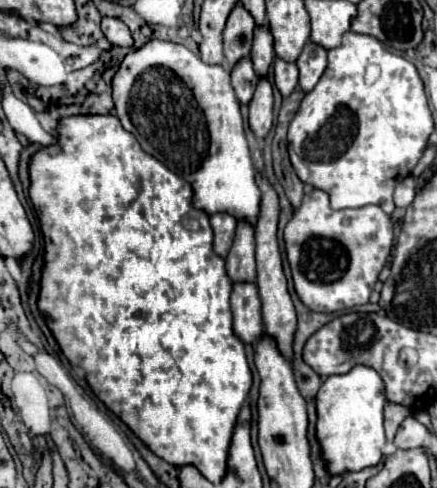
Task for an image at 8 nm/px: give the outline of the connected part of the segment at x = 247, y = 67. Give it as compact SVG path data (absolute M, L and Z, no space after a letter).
M243 56L243 58L235 64L235 68L231 70L231 84L233 84L233 88L235 88L235 94L237 94L237 100L239 100L239 102L249 104L249 100L253 98L257 80L259 80L259 76L257 76L255 70L253 70L251 58L249 58L249 56Z

